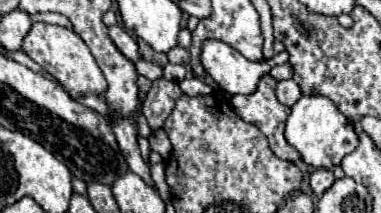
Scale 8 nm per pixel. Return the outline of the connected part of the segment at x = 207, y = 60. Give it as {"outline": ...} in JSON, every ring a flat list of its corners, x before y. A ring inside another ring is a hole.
{"outline":[[204,40,200,62,212,80,228,94,252,94,260,74,268,74,276,64,288,62,290,54,284,50,266,62,250,62,232,46,220,40]]}

